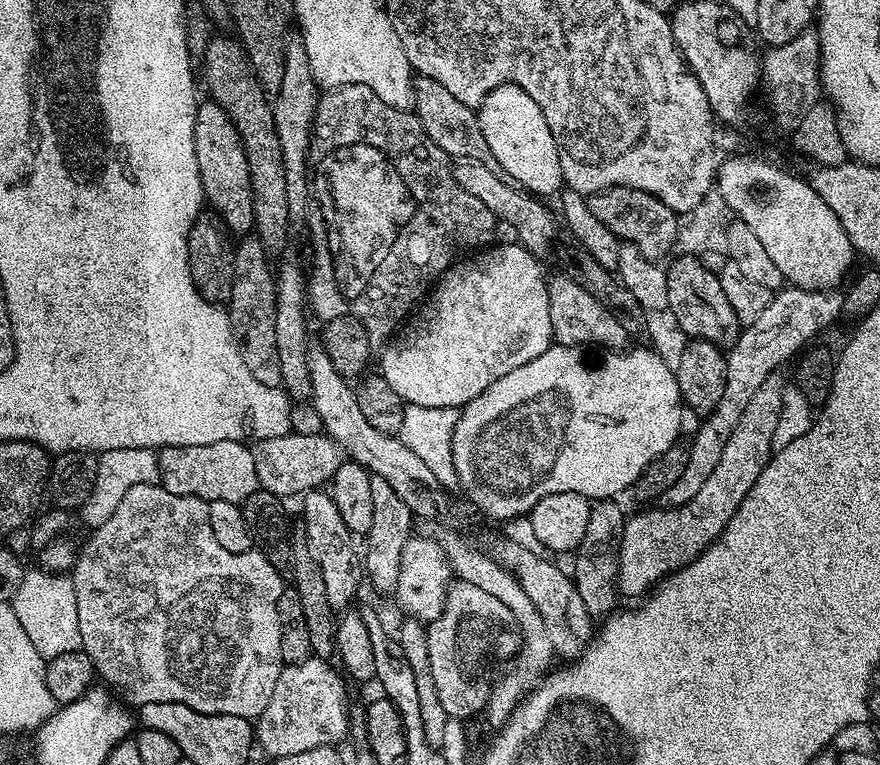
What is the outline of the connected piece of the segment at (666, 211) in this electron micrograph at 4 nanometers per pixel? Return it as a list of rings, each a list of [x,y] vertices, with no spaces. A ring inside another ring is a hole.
[[[607,188],[601,192],[591,193],[587,197],[590,210],[599,218],[622,242],[631,242],[646,254],[646,258],[657,262],[671,248],[677,247],[676,235],[680,229],[681,217],[666,202],[654,198],[654,194],[646,194],[646,190],[637,188]]]

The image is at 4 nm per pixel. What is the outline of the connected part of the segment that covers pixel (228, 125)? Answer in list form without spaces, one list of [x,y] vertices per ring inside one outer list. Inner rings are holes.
[[[211,98],[205,99],[205,104],[203,101],[196,106],[194,158],[196,175],[204,187],[207,207],[220,217],[225,229],[233,237],[247,237],[253,231],[256,219],[246,150],[234,122],[230,120],[230,114],[226,114],[226,110],[222,110],[222,106],[215,104]]]

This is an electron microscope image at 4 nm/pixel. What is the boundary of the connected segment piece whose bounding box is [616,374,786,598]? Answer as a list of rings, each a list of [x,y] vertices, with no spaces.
[[[776,374],[762,382],[758,394],[750,398],[750,406],[746,406],[742,418],[738,418],[738,426],[734,426],[734,434],[730,434],[730,442],[726,442],[726,450],[722,450],[722,462],[714,466],[714,474],[706,478],[702,490],[698,490],[690,502],[664,508],[648,506],[645,512],[625,519],[616,575],[616,587],[621,597],[643,597],[665,576],[685,568],[691,560],[701,556],[724,533],[730,518],[734,518],[738,506],[742,506],[742,498],[750,494],[750,486],[758,482],[758,474],[762,474],[772,459],[771,442],[783,412],[782,391],[785,387],[785,381],[780,381]]]

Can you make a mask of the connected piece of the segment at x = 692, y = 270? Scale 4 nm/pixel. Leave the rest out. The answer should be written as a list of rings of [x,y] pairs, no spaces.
[[[691,254],[677,255],[672,265],[667,265],[668,310],[673,311],[678,323],[688,338],[708,340],[711,344],[731,346],[739,338],[742,325],[738,314],[734,314],[734,306],[726,299],[722,290],[722,282],[715,271],[704,265],[703,259]]]

